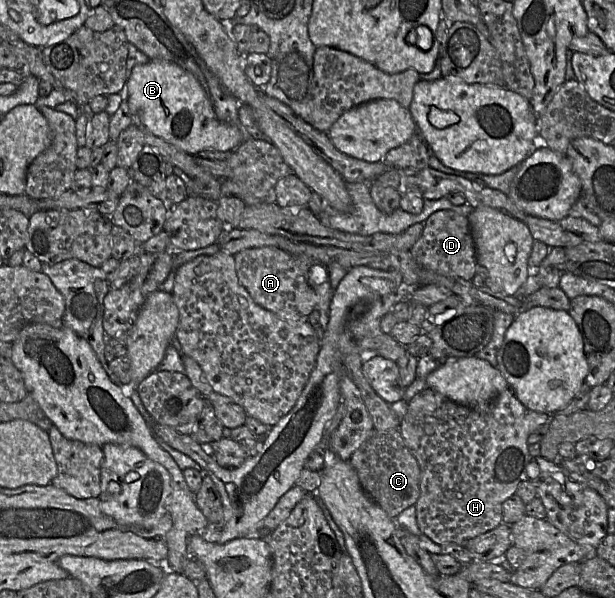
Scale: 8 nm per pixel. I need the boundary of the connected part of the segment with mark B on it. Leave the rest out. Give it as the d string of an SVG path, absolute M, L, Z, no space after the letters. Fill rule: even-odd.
M150 60L136 65L126 85L133 121L183 152L194 155L203 150L233 151L243 142L238 127L218 119L210 96L196 77L176 63Z

